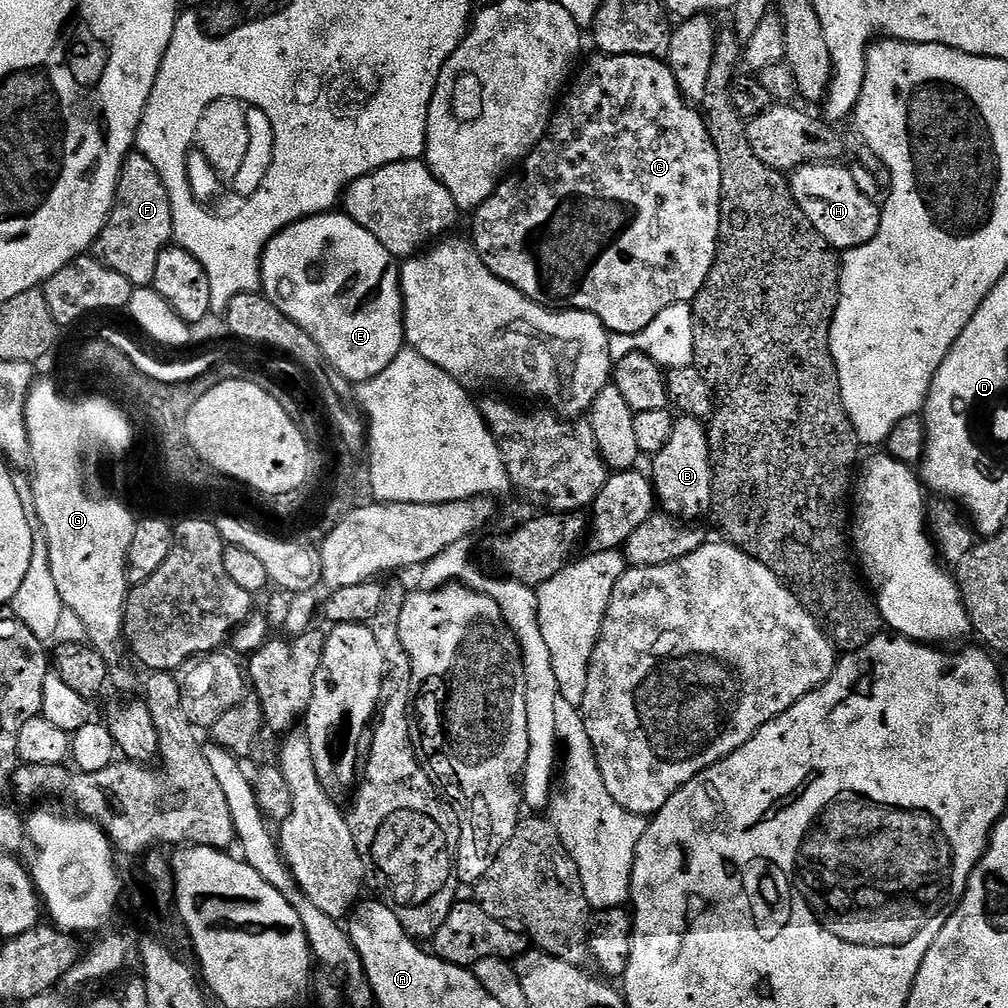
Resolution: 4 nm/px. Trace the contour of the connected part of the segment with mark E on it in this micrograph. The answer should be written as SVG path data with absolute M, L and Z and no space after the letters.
M333 210L322 212L319 216L307 216L305 220L299 220L297 224L292 224L289 228L283 228L277 232L275 238L268 241L268 247L264 250L260 262L260 279L262 292L268 300L282 314L286 314L287 318L292 319L302 330L310 334L314 342L321 348L323 359L329 365L332 363L332 368L338 375L353 380L353 385L359 386L365 384L367 380L374 379L378 374L382 374L382 370L386 370L386 366L390 366L390 362L394 362L396 356L401 355L406 341L403 328L403 300L400 297L400 270L397 261L390 254L390 250L386 250L386 246L382 246L382 242L378 242L378 238L370 234L370 230L358 226L358 222L345 216L343 211Z

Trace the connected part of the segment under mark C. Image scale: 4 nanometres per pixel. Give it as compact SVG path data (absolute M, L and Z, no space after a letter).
M596 54L596 57L576 76L576 81L567 85L558 107L553 111L552 123L535 148L524 157L518 170L505 175L494 190L494 194L477 208L472 220L471 243L476 253L486 262L499 280L514 286L535 304L543 304L553 310L573 312L593 312L604 324L609 333L633 336L666 306L687 304L695 300L702 290L706 278L716 261L716 245L720 242L720 203L722 198L722 164L718 162L718 152L704 125L704 117L696 112L691 103L680 93L674 74L663 59L648 56L609 56Z

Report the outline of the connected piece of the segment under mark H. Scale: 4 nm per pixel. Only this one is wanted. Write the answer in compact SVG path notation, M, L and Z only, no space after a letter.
M836 162L804 163L791 173L790 187L796 204L816 227L818 234L822 234L822 238L826 238L833 248L847 250L862 246L874 238L880 225L881 209L873 197L860 192L851 171L840 166Z

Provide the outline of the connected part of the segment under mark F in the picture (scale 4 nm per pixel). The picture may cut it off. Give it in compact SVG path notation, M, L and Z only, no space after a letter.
M139 150L128 153L120 171L120 181L116 187L116 200L108 215L106 226L94 245L94 255L110 270L118 270L122 278L131 282L133 288L147 288L154 282L154 270L158 267L158 254L173 243L172 211L170 194L150 163Z

